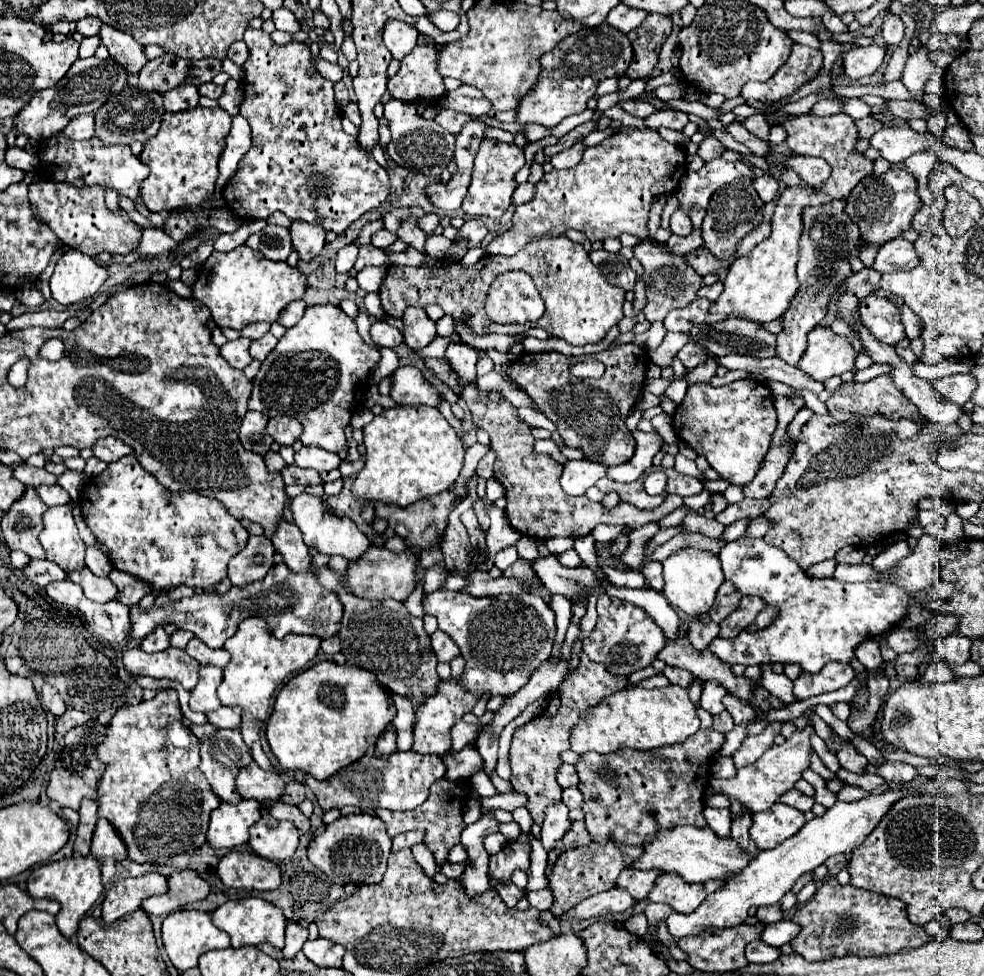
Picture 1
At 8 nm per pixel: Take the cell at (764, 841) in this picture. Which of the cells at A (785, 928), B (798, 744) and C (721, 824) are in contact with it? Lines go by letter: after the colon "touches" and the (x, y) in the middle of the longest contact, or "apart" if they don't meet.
A: apart
B: touches (765, 810)
C: apart

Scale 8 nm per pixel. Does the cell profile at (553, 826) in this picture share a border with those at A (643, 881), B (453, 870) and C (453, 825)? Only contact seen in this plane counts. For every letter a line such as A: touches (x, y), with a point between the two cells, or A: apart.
A: apart
B: apart
C: apart

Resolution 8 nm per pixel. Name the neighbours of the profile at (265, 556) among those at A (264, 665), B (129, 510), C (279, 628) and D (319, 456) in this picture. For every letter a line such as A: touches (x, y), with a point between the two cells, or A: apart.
A: apart
B: touches (234, 555)
C: touches (255, 581)
D: apart

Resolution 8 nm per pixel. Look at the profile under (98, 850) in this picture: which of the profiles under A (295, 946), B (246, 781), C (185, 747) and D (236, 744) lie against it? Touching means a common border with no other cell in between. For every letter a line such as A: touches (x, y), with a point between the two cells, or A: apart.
A: apart
B: apart
C: touches (116, 832)
D: apart

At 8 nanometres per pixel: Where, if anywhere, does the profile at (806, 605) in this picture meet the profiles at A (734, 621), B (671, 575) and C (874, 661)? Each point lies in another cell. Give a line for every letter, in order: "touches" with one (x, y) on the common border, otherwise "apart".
A: touches (757, 596)
B: touches (721, 567)
C: touches (858, 645)

